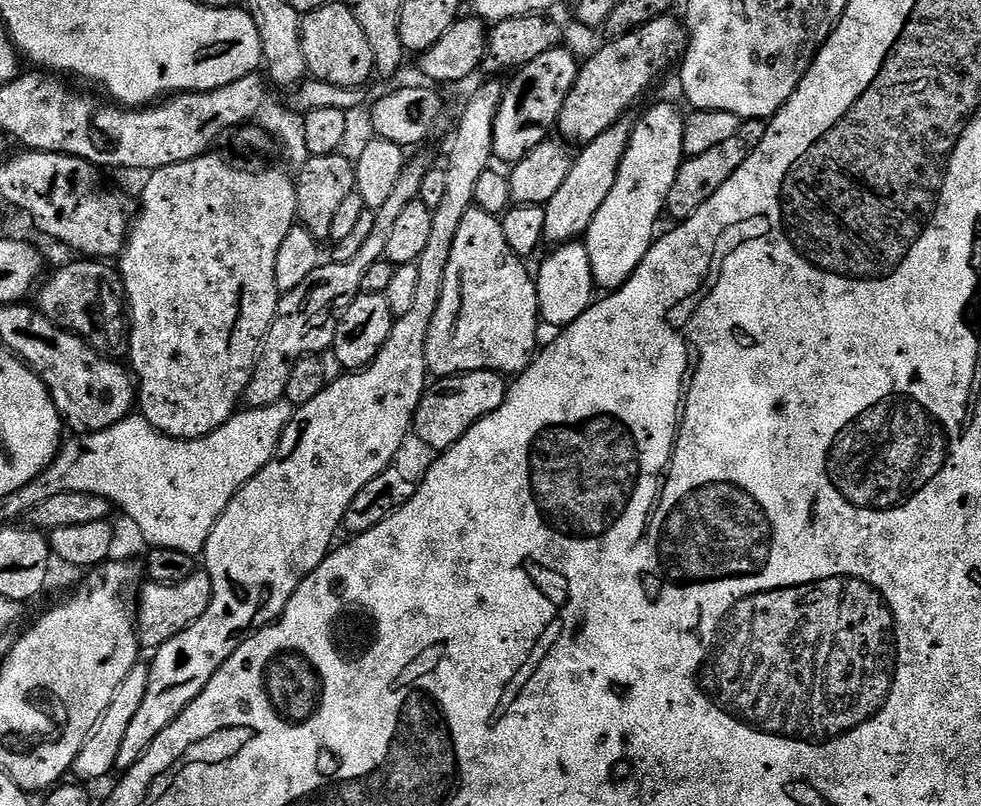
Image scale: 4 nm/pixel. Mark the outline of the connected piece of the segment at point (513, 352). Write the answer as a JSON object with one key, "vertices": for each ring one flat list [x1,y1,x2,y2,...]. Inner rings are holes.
{"vertices":[[473,207,462,218,462,226,458,226,458,234,454,237,454,250,450,250,450,262,446,266,446,278,442,282,442,298,438,298,438,310,434,310,434,322,430,322,430,330,426,338,426,366,433,377,443,378,445,376,458,376,462,372,499,372,501,374,519,374,532,363,540,340,540,307,538,306,538,294,536,293,536,281,533,273,528,273,528,268,521,257,510,250,506,243,506,237,502,235,502,226,497,217,486,214,482,209]]}

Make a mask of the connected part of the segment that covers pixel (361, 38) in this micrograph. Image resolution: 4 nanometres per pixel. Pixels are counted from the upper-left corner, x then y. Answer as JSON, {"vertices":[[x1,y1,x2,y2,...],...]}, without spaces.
{"vertices":[[329,2,303,17,302,54,306,54,308,76,314,80,330,82,330,86,363,89,364,83,370,78,373,79,376,71,370,41,366,39,366,30,358,26,358,18,354,18,354,14,344,2]]}

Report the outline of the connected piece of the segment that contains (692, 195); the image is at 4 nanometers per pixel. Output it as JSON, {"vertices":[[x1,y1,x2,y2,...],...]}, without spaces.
{"vertices":[[743,121,738,134,724,140,719,146,706,150,706,154,687,157,674,178,674,186,670,186,666,205,667,215,672,215,673,221,676,222,685,220,694,214,694,210,698,210,698,206,702,206,702,202,714,198,714,194,718,194,718,189,726,186,726,182,730,182,734,170,738,170,738,166,742,166,742,162,746,162,746,158,750,158,752,151,762,142,762,138,766,138,767,129,765,121]]}

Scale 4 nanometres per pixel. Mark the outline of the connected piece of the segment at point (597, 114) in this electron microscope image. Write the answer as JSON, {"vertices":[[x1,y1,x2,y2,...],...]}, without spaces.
{"vertices":[[672,14,660,16,630,34,609,39,609,44,602,45,588,61,580,64,580,73,570,94,566,94,558,125,559,135,569,145,594,142,598,134,606,134,606,130,621,123,624,115,651,90,660,71,670,67,672,60,679,61,683,57,688,33,685,25,674,17]]}

